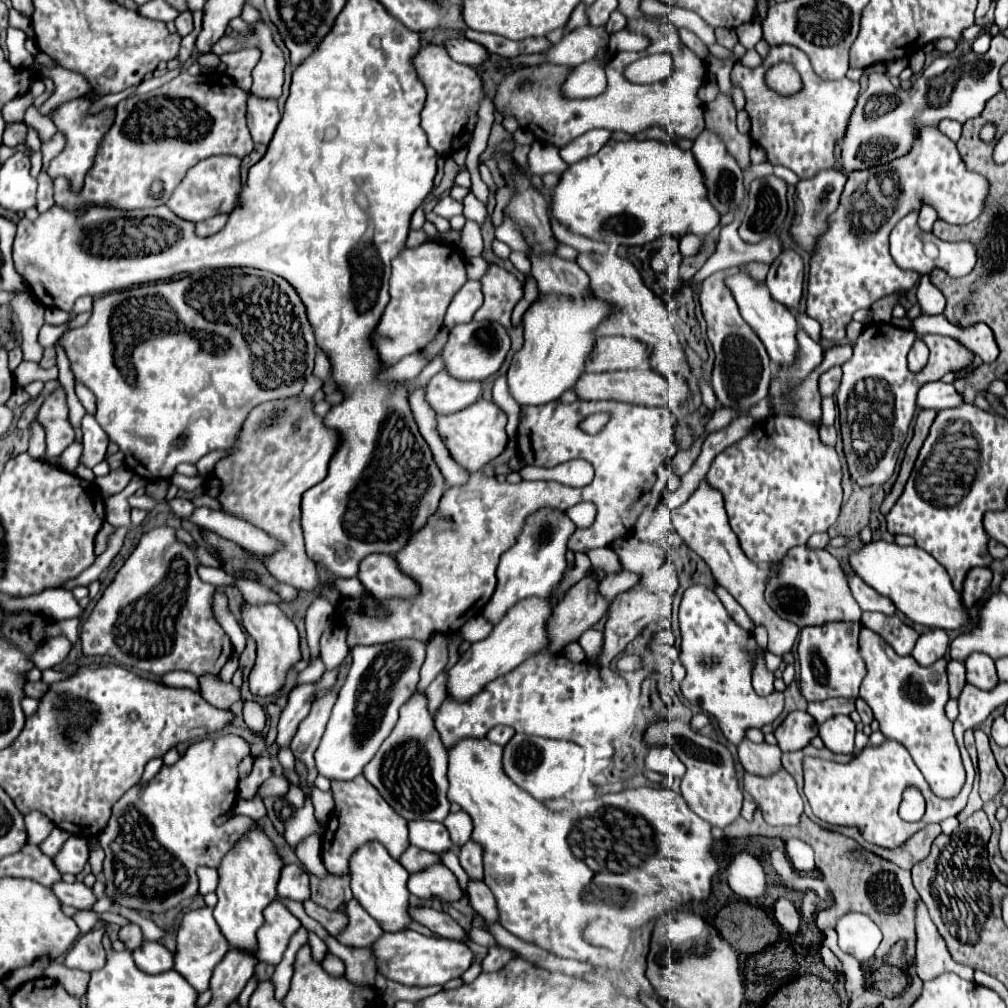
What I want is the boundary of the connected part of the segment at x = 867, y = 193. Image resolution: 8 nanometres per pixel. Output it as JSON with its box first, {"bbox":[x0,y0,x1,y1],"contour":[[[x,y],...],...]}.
{"bbox":[805,129,987,343],"contour":[[[921,129],[917,133],[911,153],[899,161],[847,173],[847,183],[841,193],[841,205],[837,207],[837,213],[829,217],[829,229],[821,233],[821,237],[817,239],[817,249],[813,249],[809,263],[811,269],[809,269],[805,313],[815,321],[819,321],[821,339],[841,343],[847,337],[847,325],[853,321],[853,313],[857,309],[867,309],[875,301],[893,291],[909,291],[919,281],[917,271],[899,269],[893,257],[889,255],[887,239],[897,221],[901,221],[911,209],[919,209],[921,201],[925,199],[937,209],[939,219],[957,225],[971,223],[981,213],[985,195],[987,195],[987,179],[965,169],[965,163],[957,151],[957,143],[945,137],[939,129]]]}

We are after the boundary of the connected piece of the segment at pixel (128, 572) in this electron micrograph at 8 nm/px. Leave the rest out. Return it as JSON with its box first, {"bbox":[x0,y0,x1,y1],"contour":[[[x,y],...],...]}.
{"bbox":[81,525,233,677],"contour":[[[163,525],[147,531],[131,553],[131,557],[115,575],[113,583],[97,601],[97,607],[93,609],[91,617],[81,625],[83,655],[111,655],[121,665],[149,671],[159,677],[173,669],[191,671],[195,675],[219,673],[221,667],[231,659],[233,645],[211,613],[211,595],[215,587],[203,583],[197,577],[197,567],[197,551],[179,541],[173,527]]]}

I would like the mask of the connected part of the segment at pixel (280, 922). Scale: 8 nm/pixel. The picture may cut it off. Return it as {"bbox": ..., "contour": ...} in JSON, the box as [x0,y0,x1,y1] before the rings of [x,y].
{"bbox":[257,901,301,963],"contour":[[[273,901],[269,907],[265,907],[263,917],[265,923],[257,931],[257,957],[265,963],[279,963],[291,935],[301,927],[301,923],[281,901]]]}

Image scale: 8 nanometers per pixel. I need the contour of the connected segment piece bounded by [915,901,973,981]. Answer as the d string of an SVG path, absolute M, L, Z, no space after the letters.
M923 901L917 905L917 975L923 981L939 977L941 973L957 973L965 981L973 981L973 969L959 965L951 959L943 937L939 935L937 927L929 919L927 907Z

